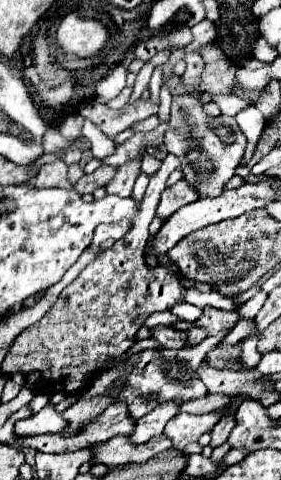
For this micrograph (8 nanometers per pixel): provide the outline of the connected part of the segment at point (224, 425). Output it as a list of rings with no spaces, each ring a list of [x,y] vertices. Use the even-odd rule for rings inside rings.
[[[223,417],[215,427],[213,427],[213,431],[211,431],[211,447],[219,447],[219,445],[223,445],[227,439],[229,439],[229,435],[231,435],[231,431],[233,431],[233,427],[235,427],[237,423],[235,423],[235,417]]]

